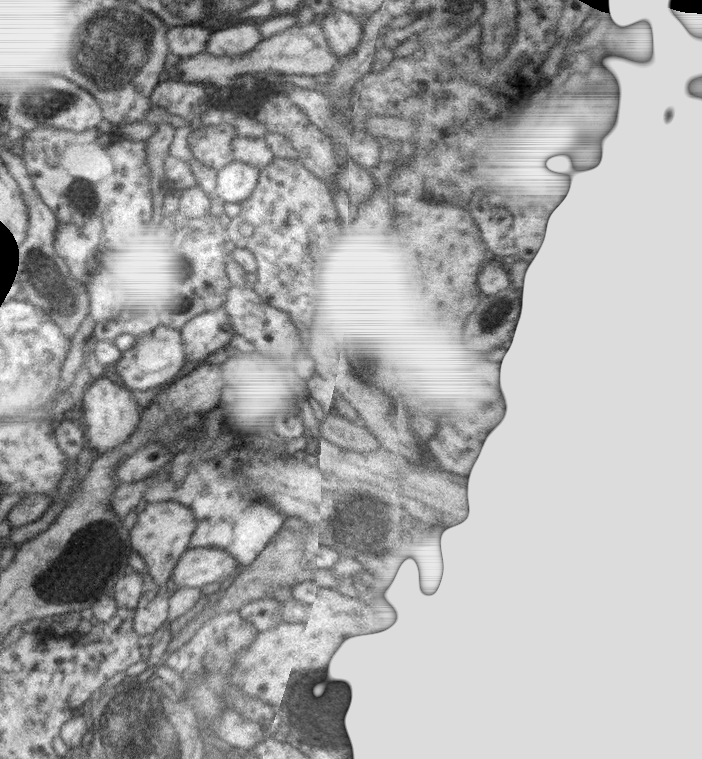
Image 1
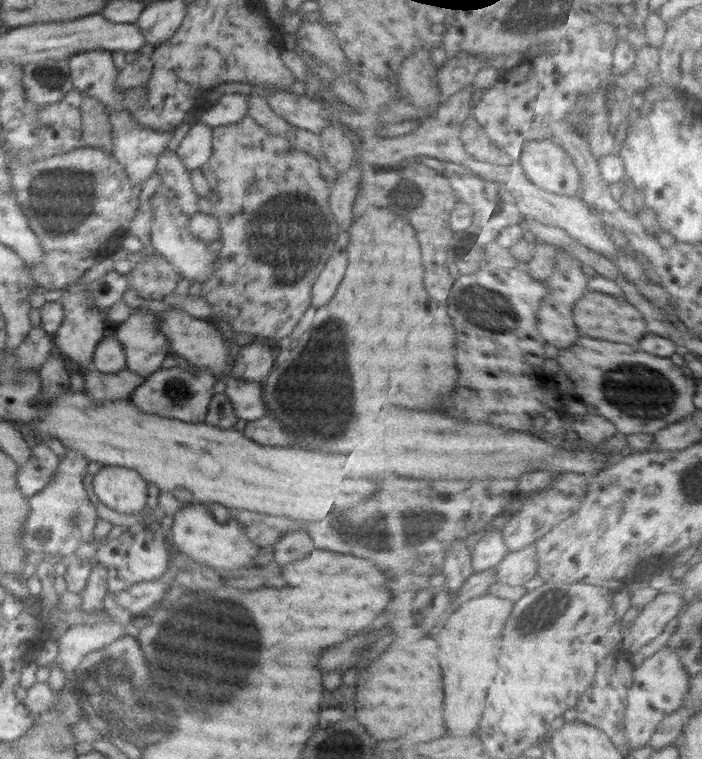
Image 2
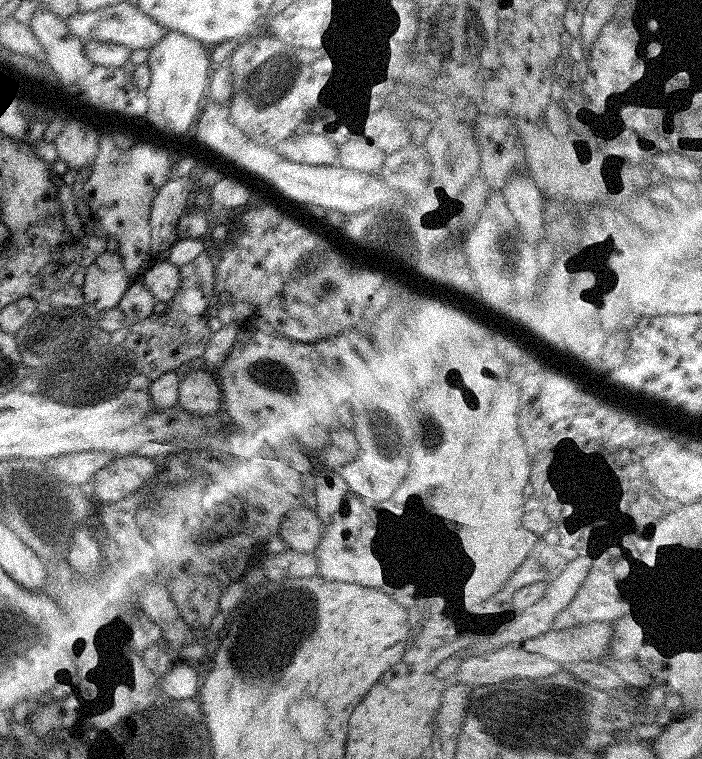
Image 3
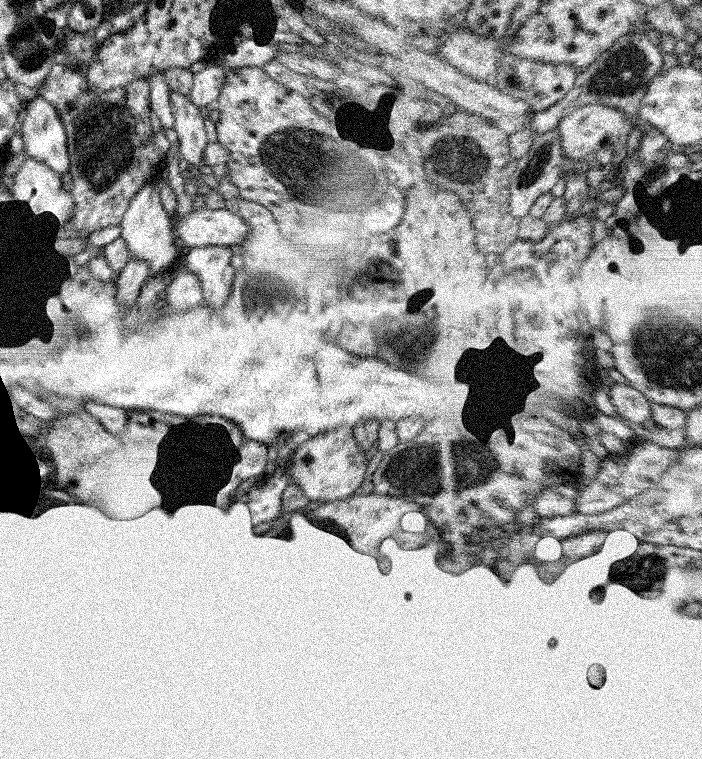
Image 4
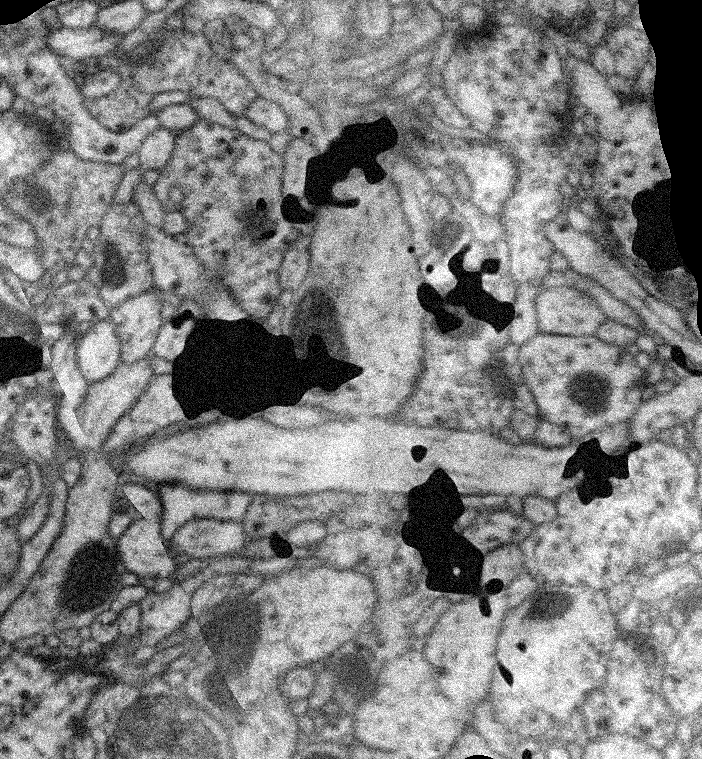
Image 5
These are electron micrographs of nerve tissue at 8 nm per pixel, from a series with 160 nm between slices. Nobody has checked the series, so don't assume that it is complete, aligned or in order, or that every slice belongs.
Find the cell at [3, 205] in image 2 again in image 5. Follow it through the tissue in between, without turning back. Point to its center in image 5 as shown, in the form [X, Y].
[24, 266]

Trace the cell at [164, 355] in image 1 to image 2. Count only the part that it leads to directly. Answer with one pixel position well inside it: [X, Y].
[108, 358]

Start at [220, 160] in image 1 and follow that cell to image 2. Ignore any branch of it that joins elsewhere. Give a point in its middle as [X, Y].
[222, 37]

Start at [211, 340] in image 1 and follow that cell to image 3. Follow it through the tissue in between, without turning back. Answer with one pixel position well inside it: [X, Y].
[198, 393]

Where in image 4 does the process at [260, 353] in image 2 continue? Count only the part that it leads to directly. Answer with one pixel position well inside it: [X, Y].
[324, 284]

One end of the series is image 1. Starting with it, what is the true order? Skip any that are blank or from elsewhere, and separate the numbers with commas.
1, 5, 2, 4, 3

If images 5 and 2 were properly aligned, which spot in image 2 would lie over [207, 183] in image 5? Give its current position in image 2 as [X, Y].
[249, 183]

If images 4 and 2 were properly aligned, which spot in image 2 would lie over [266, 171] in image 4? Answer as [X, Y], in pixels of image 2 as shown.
[241, 255]

